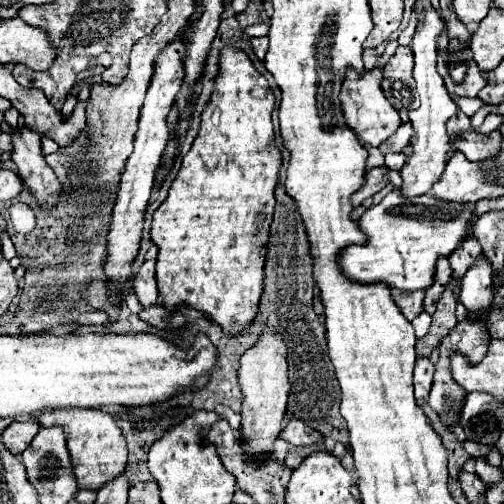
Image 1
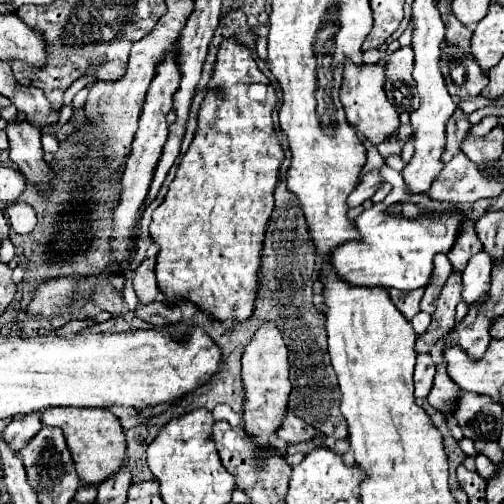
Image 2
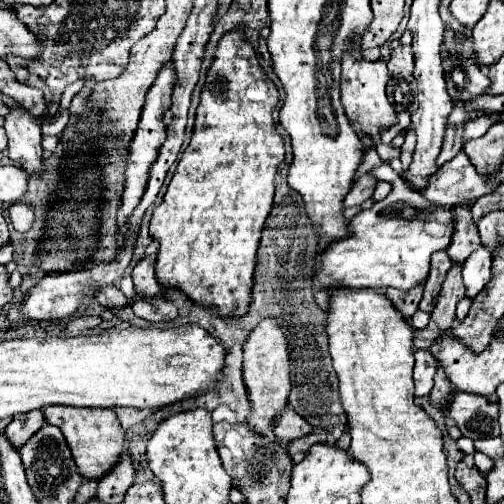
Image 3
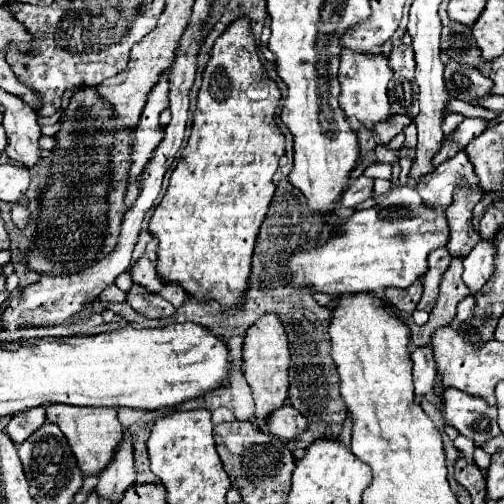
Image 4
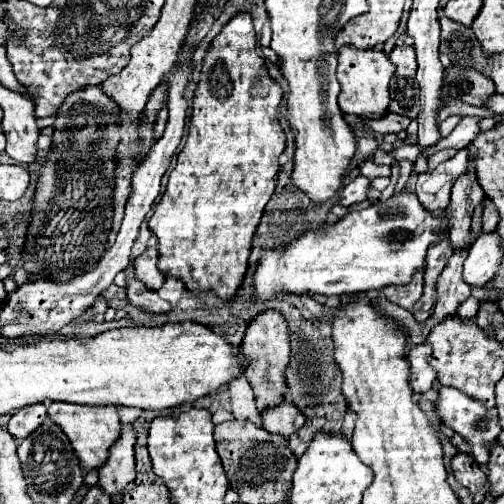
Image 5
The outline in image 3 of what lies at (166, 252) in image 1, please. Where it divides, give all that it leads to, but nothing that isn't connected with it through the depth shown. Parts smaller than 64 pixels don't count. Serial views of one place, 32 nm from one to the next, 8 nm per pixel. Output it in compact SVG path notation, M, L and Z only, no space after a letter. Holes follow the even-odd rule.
M232 30L232 32L224 34L224 38L216 46L216 56L214 56L214 62L212 62L210 70L208 70L208 78L206 78L206 84L204 84L204 90L202 90L202 100L200 100L200 106L198 106L198 112L196 112L196 126L194 126L194 132L192 132L192 140L190 140L188 148L184 150L182 158L178 162L176 174L174 174L170 186L168 186L168 192L166 192L162 204L158 208L154 208L154 214L152 214L150 236L160 244L158 260L156 260L156 276L160 280L162 290L164 292L180 290L190 300L194 300L196 304L206 306L206 308L216 308L220 318L234 318L234 316L240 318L240 316L246 316L248 308L250 308L252 284L254 284L254 268L256 268L256 250L258 250L258 244L260 244L260 232L264 230L264 220L268 218L268 212L272 210L274 176L278 172L280 162L284 160L282 136L276 132L276 126L274 126L274 120L272 120L272 112L274 112L276 104L278 104L278 90L272 84L272 80L266 78L264 70L260 68L254 48L246 40L242 40L242 32L238 32L238 30Z

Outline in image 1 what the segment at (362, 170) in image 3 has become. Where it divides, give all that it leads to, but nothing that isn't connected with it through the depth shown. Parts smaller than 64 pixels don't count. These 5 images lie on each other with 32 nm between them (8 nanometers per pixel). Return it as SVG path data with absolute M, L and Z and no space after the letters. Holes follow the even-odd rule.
M367 147L368 158L367 158L367 170L370 170L376 166L384 164L384 154L377 147Z

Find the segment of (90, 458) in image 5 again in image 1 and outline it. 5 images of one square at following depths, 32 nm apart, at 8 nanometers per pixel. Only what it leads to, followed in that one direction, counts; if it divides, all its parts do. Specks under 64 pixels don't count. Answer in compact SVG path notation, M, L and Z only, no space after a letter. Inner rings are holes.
M68 408L68 410L56 410L56 412L42 412L38 418L40 426L62 426L68 440L70 460L72 460L72 472L76 472L78 488L84 490L98 490L100 484L106 484L108 480L114 480L120 476L120 472L126 470L128 462L128 448L126 440L114 420L112 414L106 414L102 410L92 408Z

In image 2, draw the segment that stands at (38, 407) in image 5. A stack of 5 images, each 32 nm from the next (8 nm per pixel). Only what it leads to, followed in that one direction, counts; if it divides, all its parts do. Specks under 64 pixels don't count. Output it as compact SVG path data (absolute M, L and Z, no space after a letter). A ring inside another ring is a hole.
M28 414L28 416L20 416L20 418L14 418L2 438L6 440L6 444L14 450L14 452L20 452L20 448L24 448L24 444L28 444L28 440L32 440L32 436L42 428L42 422L40 422L40 414Z

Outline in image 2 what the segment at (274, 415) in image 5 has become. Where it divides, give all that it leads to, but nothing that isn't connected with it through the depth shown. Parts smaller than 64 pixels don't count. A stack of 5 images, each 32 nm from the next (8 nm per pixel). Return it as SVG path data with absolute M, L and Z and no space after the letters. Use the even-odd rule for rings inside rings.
M290 410L286 412L286 418L280 426L280 430L276 432L278 438L286 440L288 444L298 444L298 442L308 442L314 440L320 432L312 426L308 426L304 420L300 420L298 416L294 416Z

